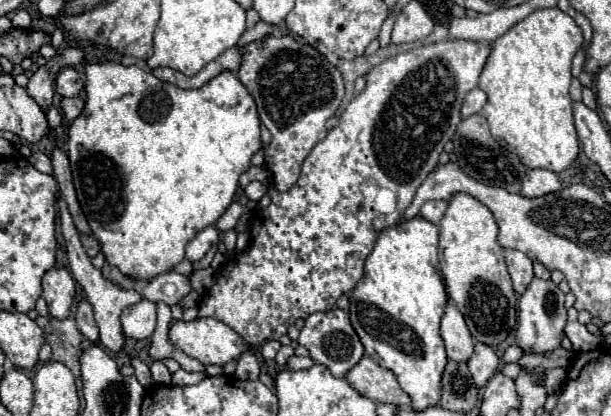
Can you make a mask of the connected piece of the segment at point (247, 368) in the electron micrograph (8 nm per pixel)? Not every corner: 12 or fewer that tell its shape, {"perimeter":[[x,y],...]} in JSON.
{"perimeter":[[252,353],[238,359],[234,373],[238,379],[254,381],[260,375],[260,365]]}

